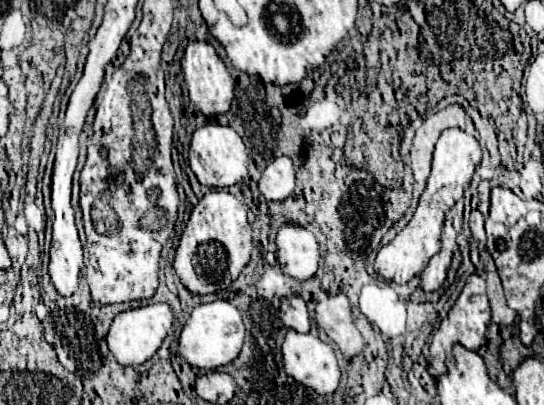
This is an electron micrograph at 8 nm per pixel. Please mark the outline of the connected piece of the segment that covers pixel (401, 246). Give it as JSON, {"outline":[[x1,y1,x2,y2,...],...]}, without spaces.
{"outline":[[446,129,434,149,434,161,432,161,432,173,428,177,426,191,420,197,418,209,410,223,390,241,384,245,374,263,374,271,384,277,386,281,394,281,398,285,408,283,416,275,422,273,426,263,440,251,440,235,444,225,444,215,454,203,464,195,464,191,470,187,470,179,476,171,476,167,482,161,482,149,478,141,472,135,466,135,462,129]]}

